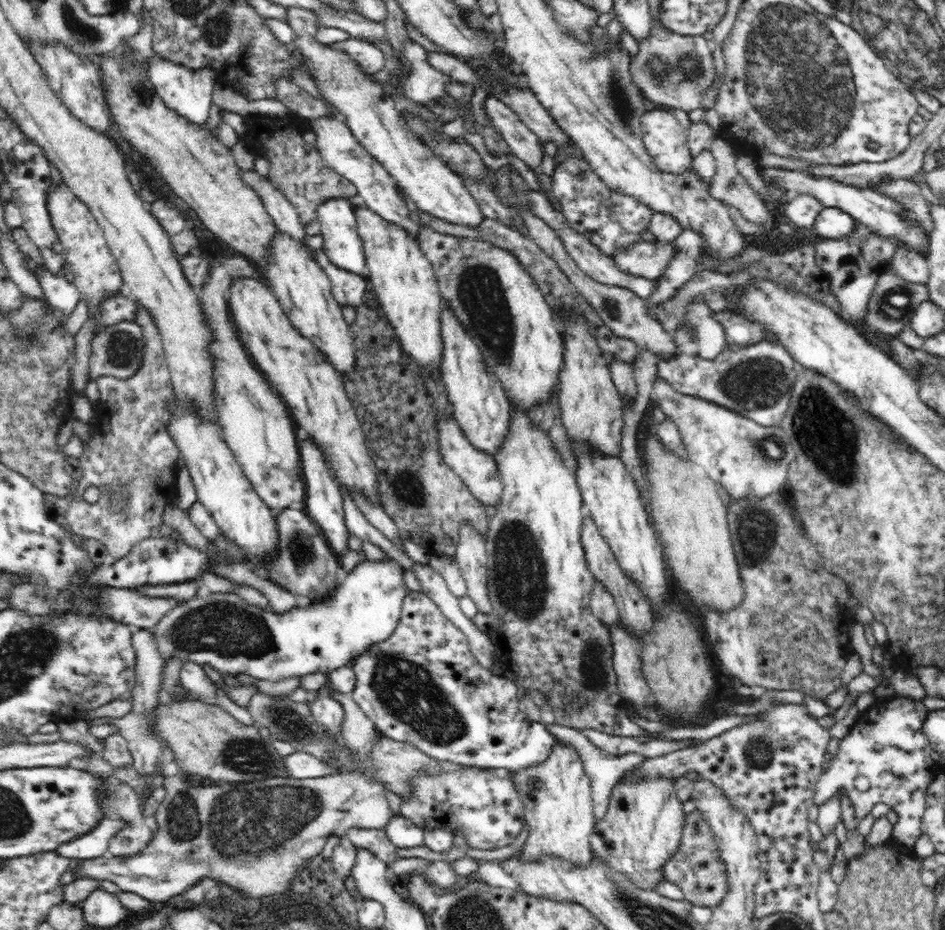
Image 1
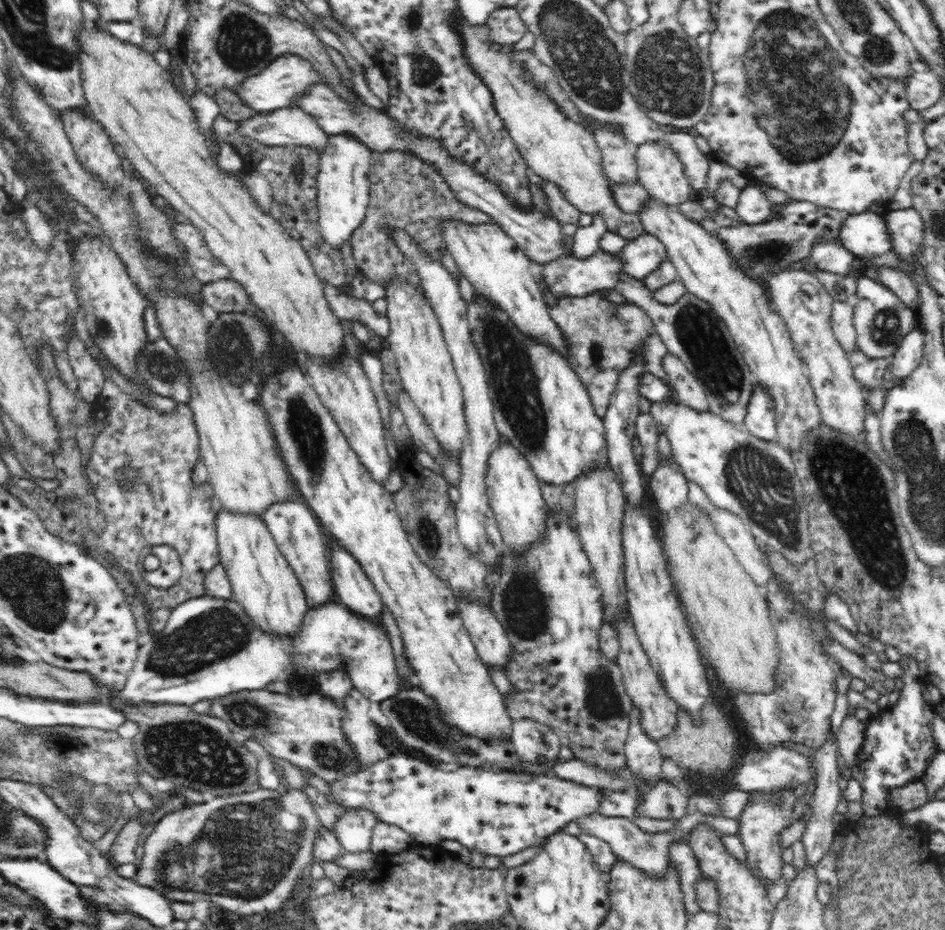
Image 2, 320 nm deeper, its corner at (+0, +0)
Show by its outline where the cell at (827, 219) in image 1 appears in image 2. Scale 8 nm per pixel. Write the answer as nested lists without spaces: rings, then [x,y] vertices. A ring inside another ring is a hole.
[[[872,211],[848,214],[839,236],[841,245],[855,257],[872,258],[893,250],[886,221]]]

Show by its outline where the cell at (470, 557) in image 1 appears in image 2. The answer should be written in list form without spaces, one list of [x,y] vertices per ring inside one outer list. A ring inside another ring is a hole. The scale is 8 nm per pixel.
[[[465,596],[458,598],[457,601],[465,629],[471,636],[480,660],[487,667],[499,666],[499,668],[504,668],[505,671],[506,664],[512,660],[512,643],[510,643],[508,633],[504,630],[502,623],[496,618],[496,614],[494,614],[490,606],[482,606],[475,600],[465,598]]]

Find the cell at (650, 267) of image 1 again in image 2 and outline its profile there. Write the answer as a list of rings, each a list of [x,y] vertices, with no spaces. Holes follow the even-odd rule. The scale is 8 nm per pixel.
[[[599,249],[588,259],[576,259],[575,257],[562,257],[560,259],[546,263],[542,270],[542,279],[554,297],[574,298],[584,297],[592,292],[607,289],[615,289],[618,276],[624,274],[620,253],[612,255]]]

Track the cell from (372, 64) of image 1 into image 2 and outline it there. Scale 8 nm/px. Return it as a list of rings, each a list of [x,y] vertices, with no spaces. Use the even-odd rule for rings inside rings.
[[[280,54],[274,58],[262,72],[250,76],[241,82],[235,90],[242,104],[247,104],[256,112],[270,112],[279,108],[294,106],[295,100],[303,95],[309,86],[322,83],[323,78],[314,70],[310,62],[297,54]]]

